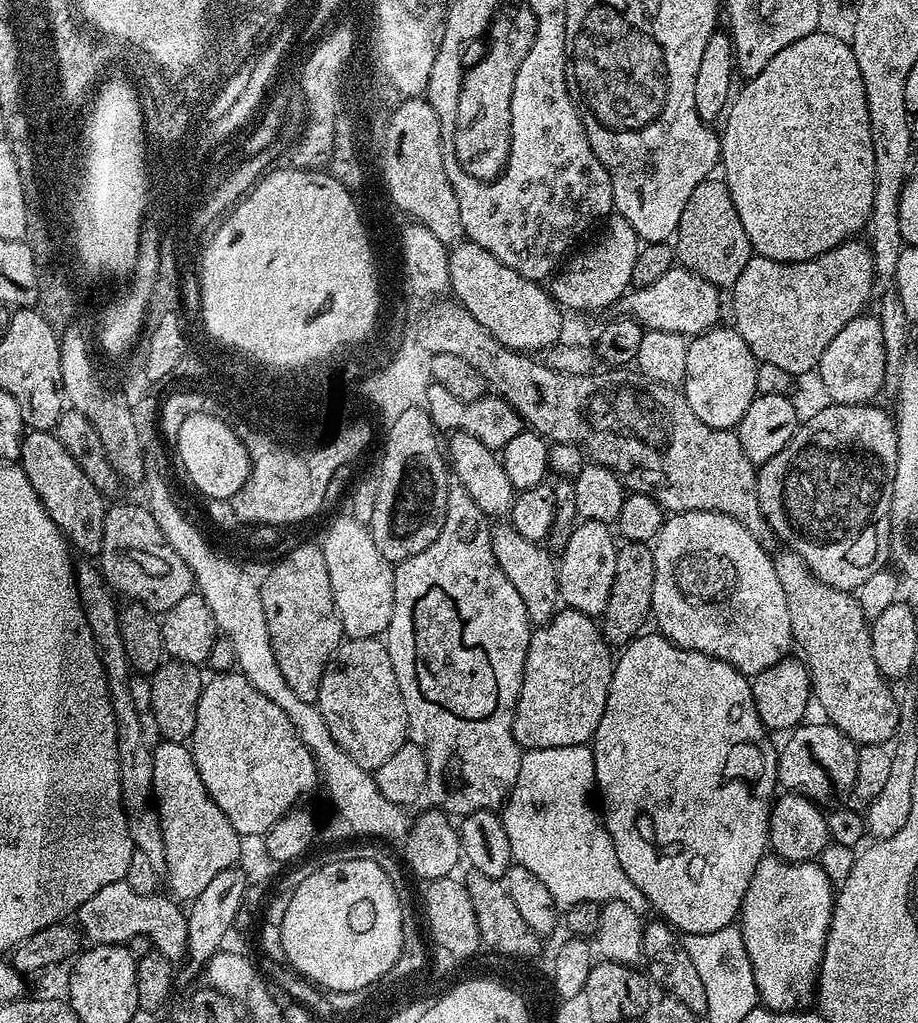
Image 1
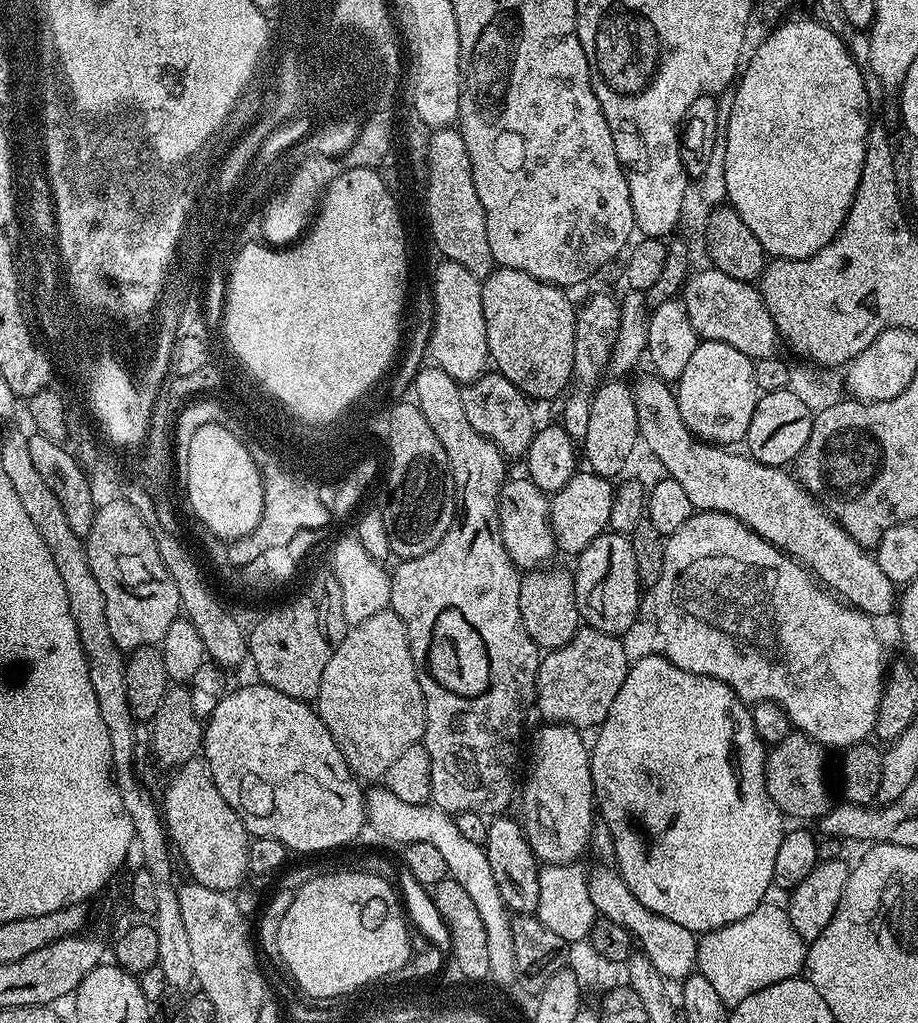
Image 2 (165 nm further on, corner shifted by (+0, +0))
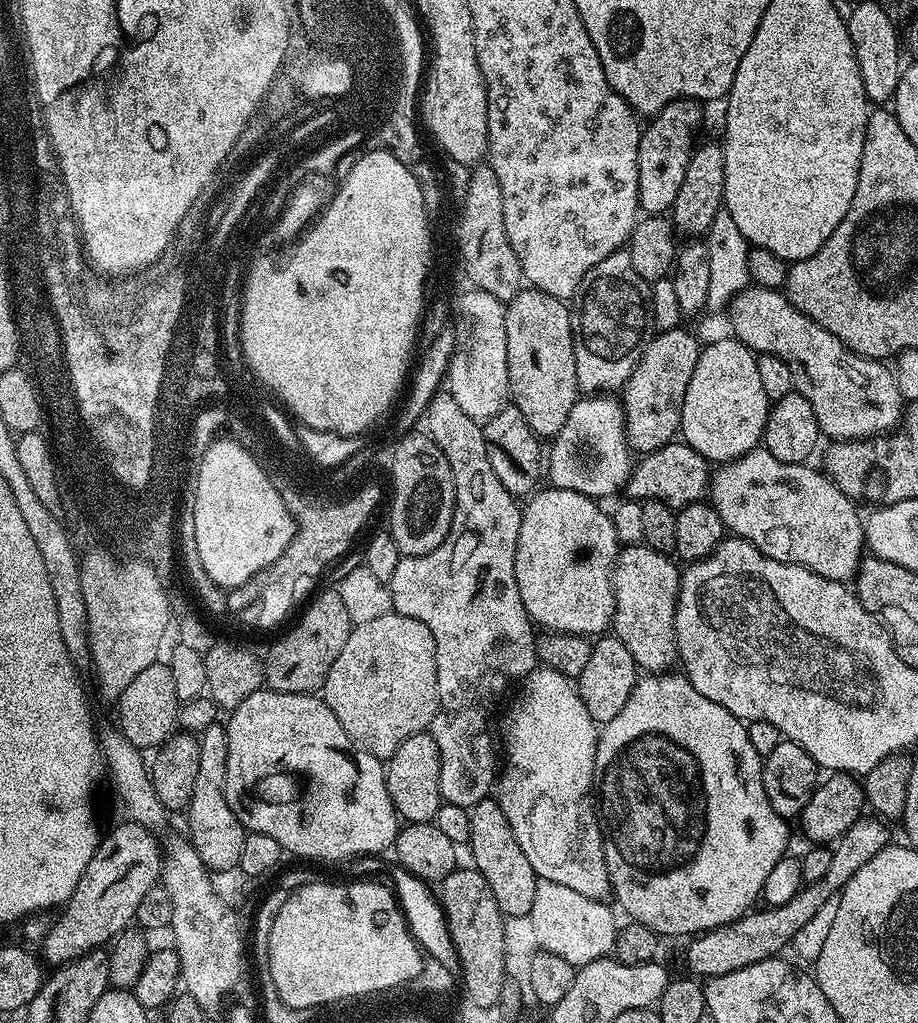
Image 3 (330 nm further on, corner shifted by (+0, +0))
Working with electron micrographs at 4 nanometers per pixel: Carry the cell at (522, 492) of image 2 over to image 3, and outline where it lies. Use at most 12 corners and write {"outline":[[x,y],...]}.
{"outline":[[544,486],[514,574],[533,625],[609,631],[622,545],[597,501]]}

